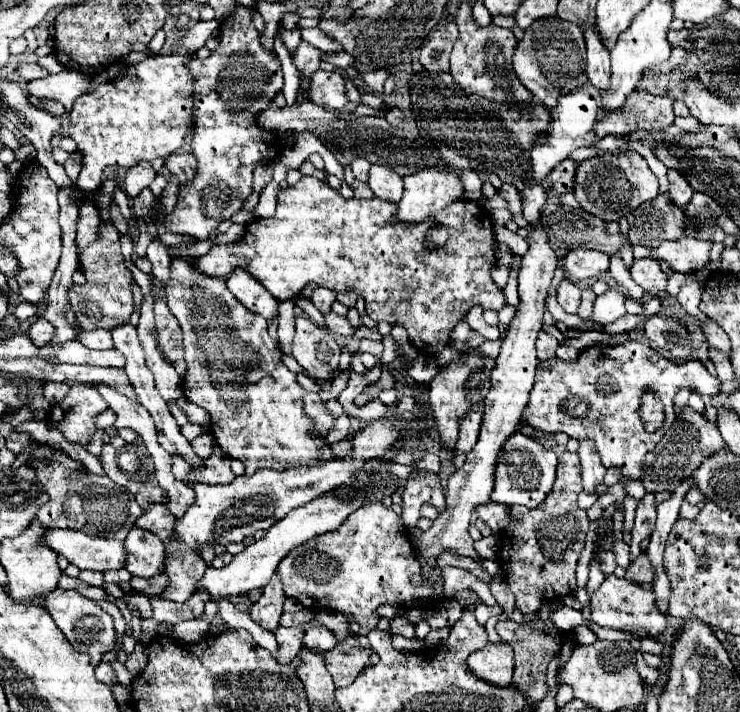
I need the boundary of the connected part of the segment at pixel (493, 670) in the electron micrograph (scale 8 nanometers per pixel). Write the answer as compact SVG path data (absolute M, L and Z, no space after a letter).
M486 644L482 650L468 656L468 668L488 684L508 688L514 672L514 652L508 644Z

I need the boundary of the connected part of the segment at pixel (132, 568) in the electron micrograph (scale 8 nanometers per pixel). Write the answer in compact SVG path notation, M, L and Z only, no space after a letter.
M134 526L128 532L124 548L126 548L126 570L132 576L150 578L162 572L164 542L156 534Z

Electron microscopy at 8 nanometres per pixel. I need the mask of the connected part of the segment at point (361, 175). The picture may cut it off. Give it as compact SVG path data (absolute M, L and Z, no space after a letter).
M356 158L350 166L352 166L354 176L356 176L360 182L366 182L366 180L368 180L368 170L370 170L370 162L368 162L368 160Z

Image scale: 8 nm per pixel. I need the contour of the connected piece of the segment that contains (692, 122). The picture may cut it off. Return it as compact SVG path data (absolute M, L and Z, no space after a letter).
M691 115L687 117L676 117L674 119L674 124L680 129L690 132L705 129L705 125L701 122L698 122L698 120Z

